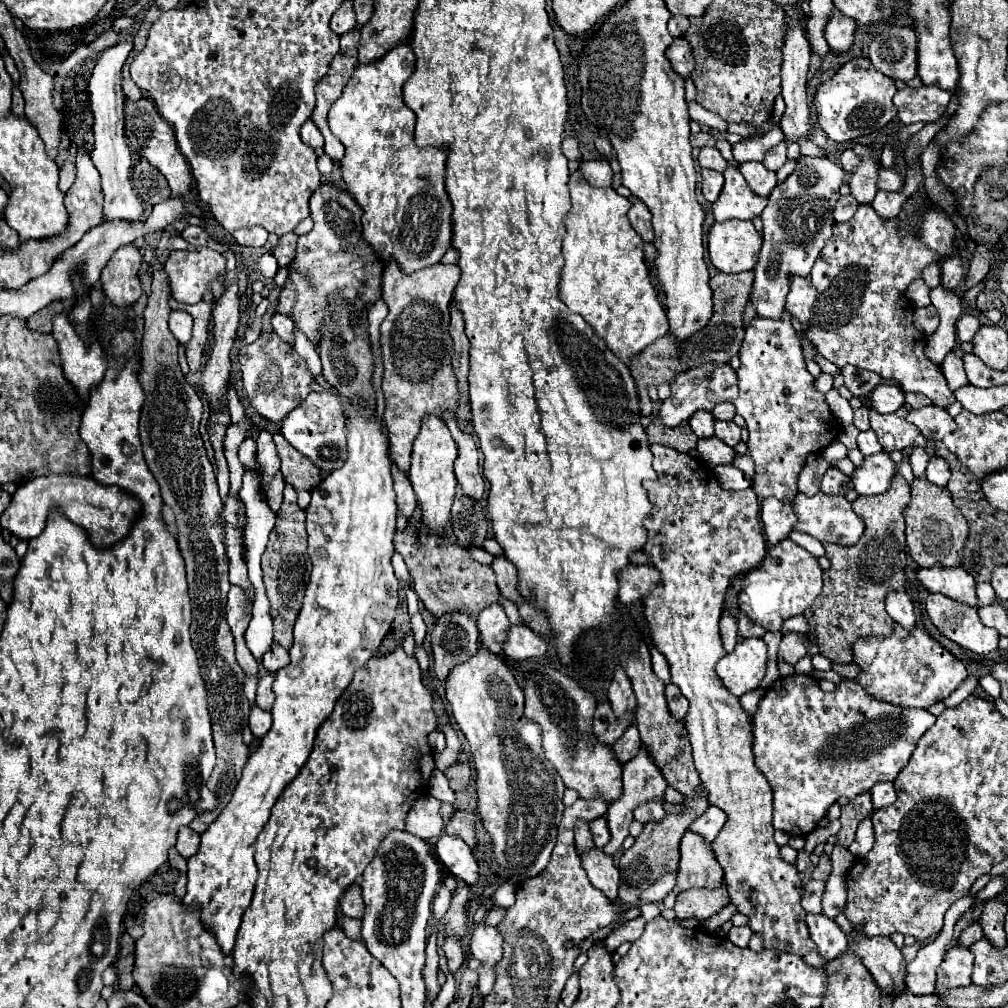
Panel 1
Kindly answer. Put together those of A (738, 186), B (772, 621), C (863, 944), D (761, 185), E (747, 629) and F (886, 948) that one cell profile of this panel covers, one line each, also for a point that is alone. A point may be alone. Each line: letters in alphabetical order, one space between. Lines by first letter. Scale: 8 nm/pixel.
A
B
C F
D
E

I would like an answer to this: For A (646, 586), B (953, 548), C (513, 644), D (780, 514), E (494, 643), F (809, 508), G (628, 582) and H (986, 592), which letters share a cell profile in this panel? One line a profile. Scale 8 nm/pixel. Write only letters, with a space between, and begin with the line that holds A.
A G
B
C
D
E
F
H

